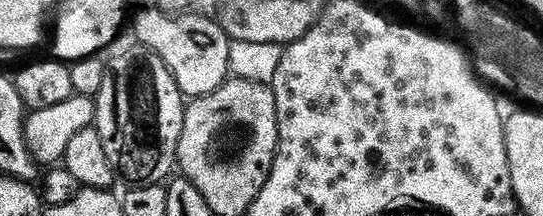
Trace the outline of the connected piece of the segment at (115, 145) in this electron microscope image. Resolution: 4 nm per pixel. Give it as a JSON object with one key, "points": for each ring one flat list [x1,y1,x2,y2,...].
{"points":[[132,47,126,52,117,52,113,57,108,57,103,74,103,86,99,86,93,105,93,124,99,138,103,138,107,162,111,162,114,173,120,179,122,176,123,179,129,180,125,182,130,185,155,184,164,181,174,171,186,101,165,63,149,48]]}

